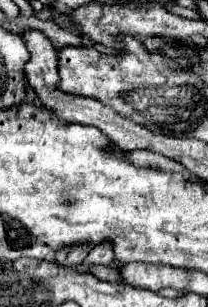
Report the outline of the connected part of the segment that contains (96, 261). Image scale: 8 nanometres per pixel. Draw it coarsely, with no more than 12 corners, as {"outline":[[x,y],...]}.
{"outline":[[112,243],[96,245],[82,261],[82,271],[90,265],[110,265],[114,261]]}

